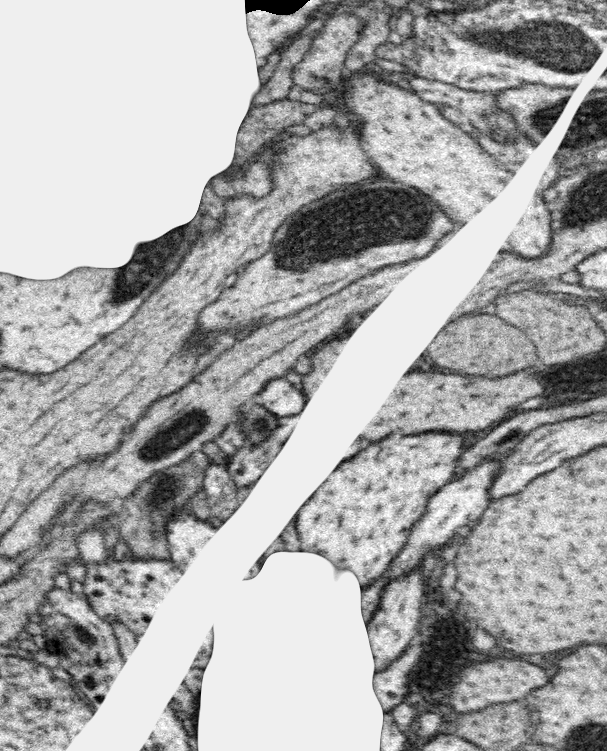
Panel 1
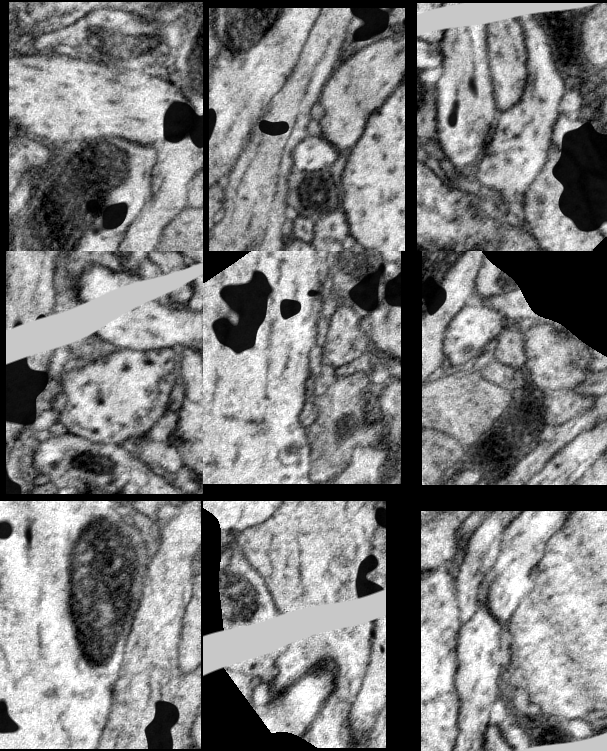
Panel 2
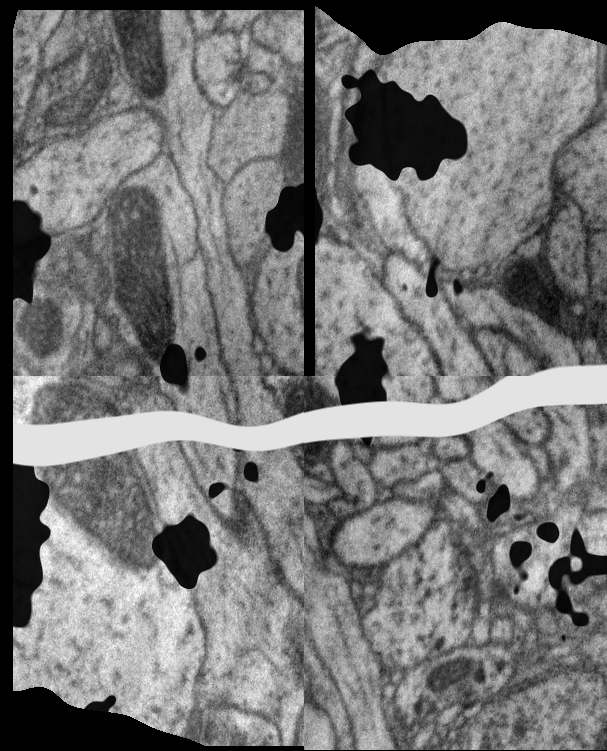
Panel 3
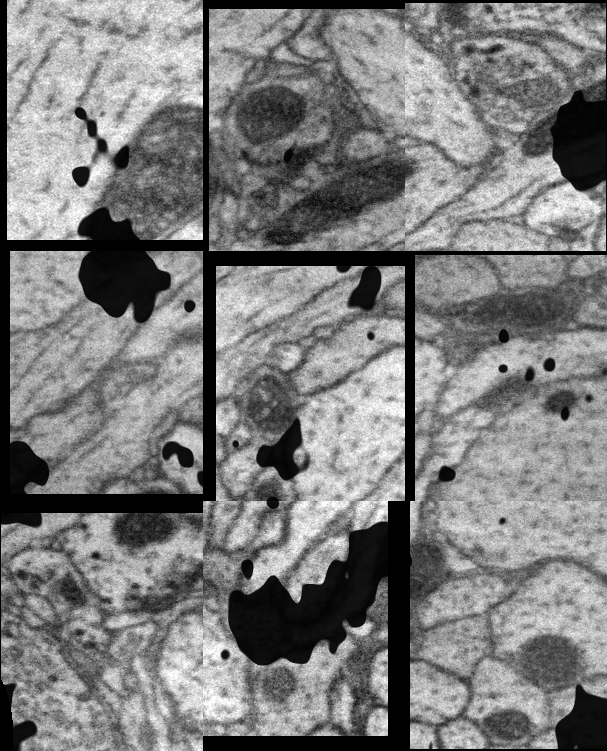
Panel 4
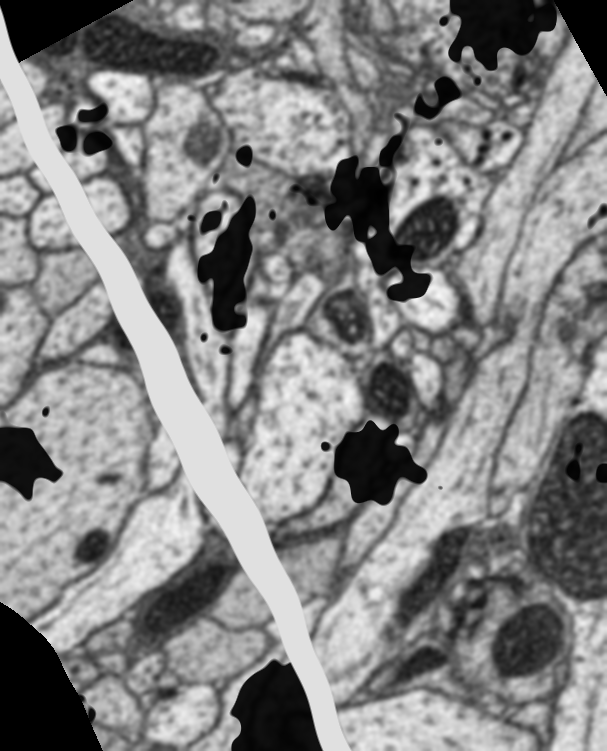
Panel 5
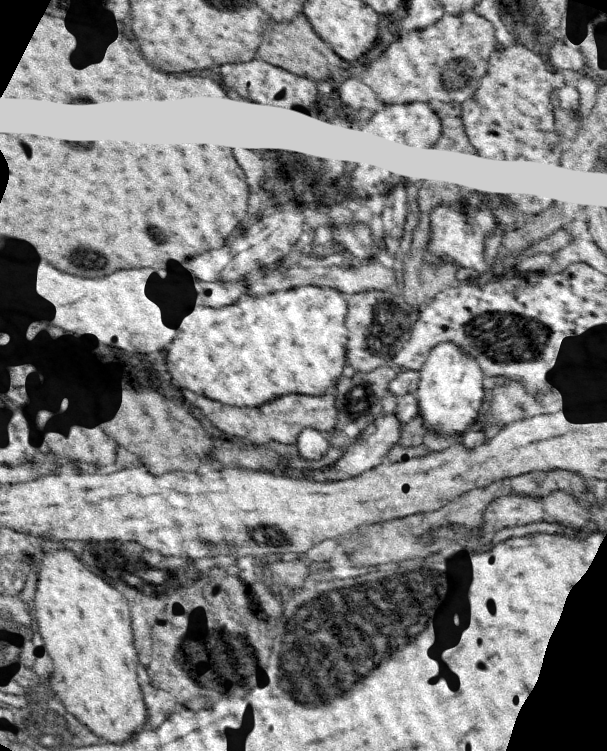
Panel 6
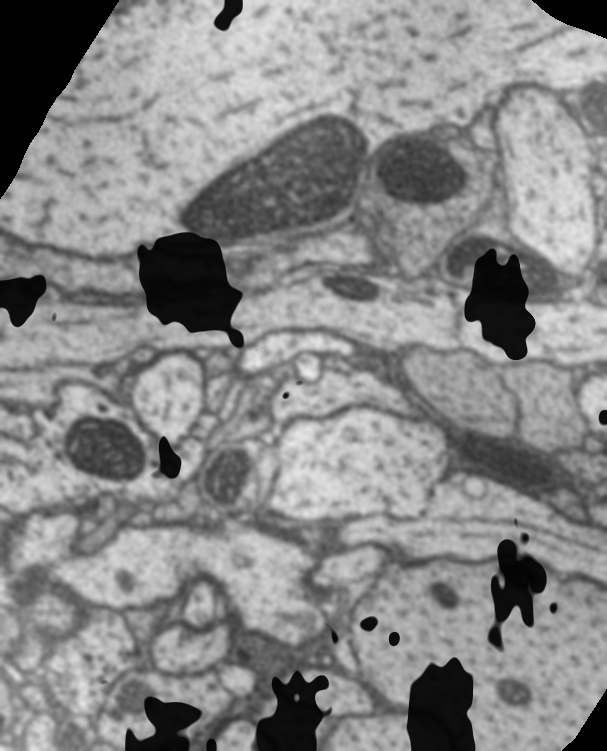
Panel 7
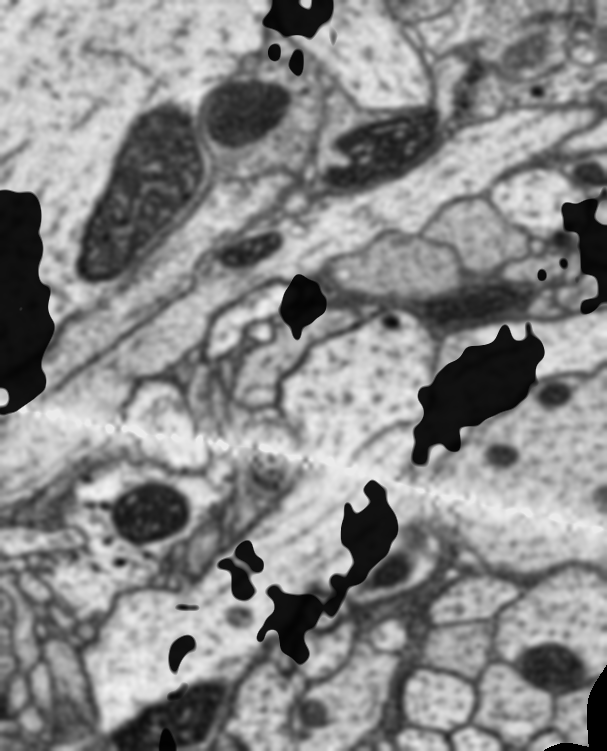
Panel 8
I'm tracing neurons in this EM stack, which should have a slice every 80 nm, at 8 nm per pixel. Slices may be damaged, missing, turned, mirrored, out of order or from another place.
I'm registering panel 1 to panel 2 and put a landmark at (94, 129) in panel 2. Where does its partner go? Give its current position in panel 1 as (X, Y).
(419, 180)

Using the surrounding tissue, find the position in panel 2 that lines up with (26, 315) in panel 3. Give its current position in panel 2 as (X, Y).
(342, 412)

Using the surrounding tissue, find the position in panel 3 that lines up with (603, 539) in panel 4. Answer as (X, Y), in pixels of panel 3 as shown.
(549, 116)

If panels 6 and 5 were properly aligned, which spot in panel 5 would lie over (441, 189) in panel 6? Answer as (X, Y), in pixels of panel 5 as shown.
(267, 200)

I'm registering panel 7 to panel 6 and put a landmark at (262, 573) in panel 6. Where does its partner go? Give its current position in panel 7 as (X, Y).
(371, 250)

